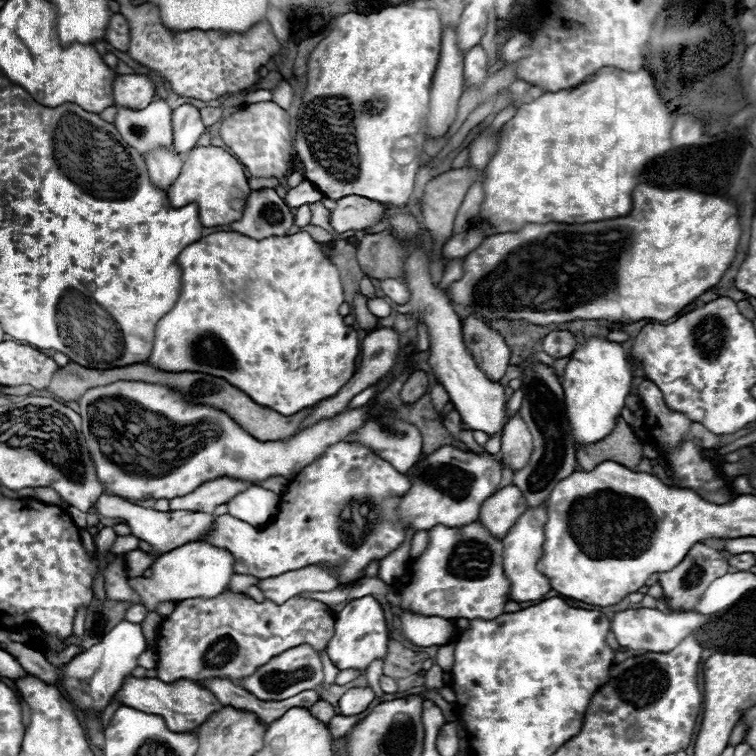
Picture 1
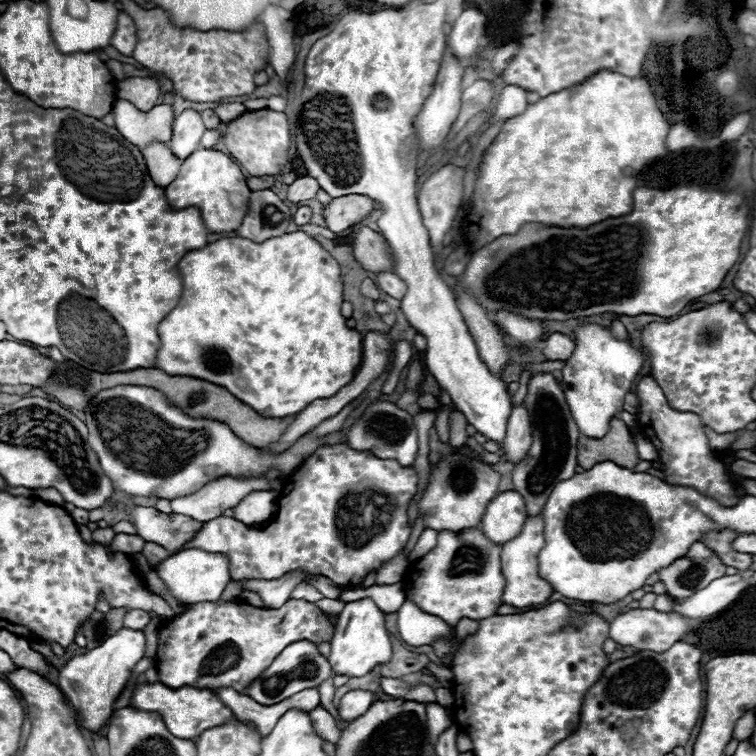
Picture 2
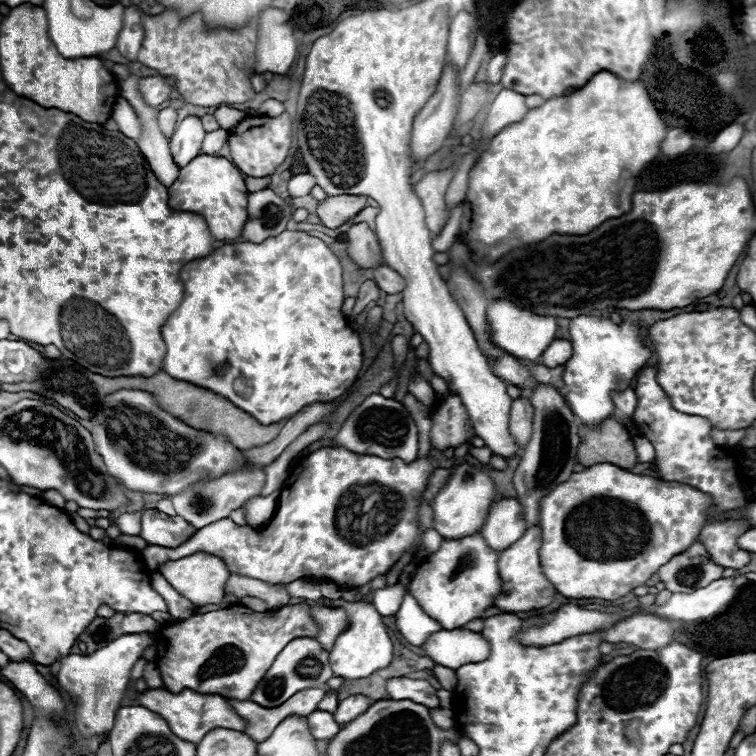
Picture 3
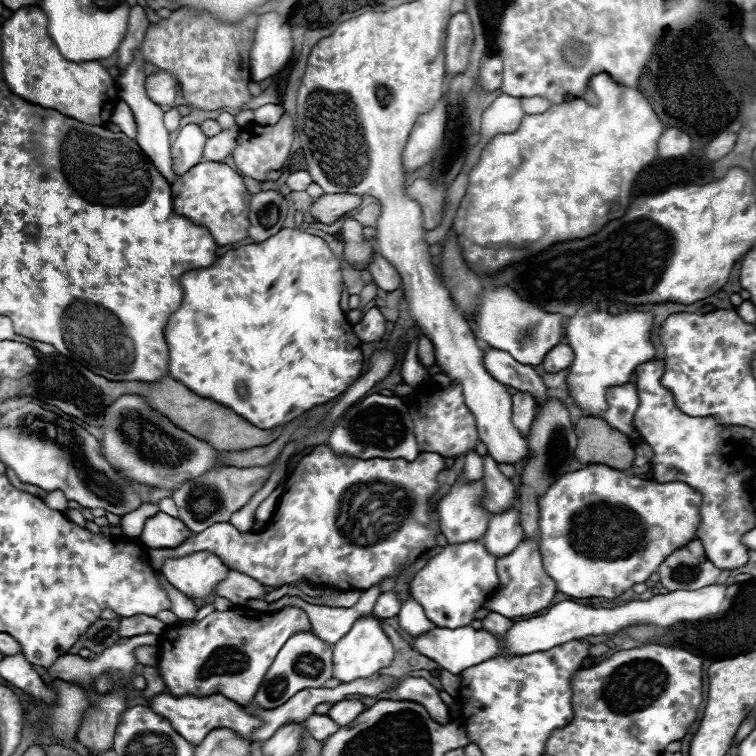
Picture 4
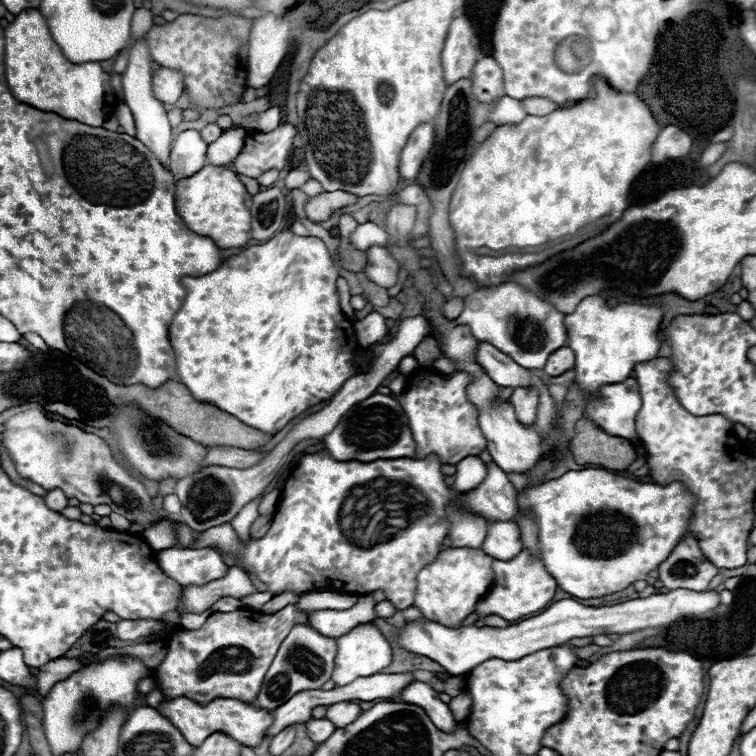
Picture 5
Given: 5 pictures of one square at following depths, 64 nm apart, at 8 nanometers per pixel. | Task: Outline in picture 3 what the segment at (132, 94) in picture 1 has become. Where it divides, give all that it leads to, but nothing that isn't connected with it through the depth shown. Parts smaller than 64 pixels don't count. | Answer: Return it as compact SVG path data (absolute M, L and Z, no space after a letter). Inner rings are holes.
M148 76L138 80L138 90L144 102L152 108L160 106L164 100L170 98L170 84L162 76Z

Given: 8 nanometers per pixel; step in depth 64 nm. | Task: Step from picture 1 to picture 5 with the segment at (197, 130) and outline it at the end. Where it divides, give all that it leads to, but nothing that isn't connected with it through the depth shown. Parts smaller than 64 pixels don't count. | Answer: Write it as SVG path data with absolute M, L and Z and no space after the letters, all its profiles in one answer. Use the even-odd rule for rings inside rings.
M184 130L176 136L170 152L170 170L176 180L192 176L206 164L206 146L198 130Z

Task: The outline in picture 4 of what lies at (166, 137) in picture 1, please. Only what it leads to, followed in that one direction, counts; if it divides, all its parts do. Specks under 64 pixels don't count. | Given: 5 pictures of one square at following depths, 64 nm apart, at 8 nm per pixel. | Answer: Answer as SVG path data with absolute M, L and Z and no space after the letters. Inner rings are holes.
M118 100L114 112L112 112L112 118L110 118L114 124L120 126L120 130L128 136L128 138L134 138L136 136L136 120L134 120L134 114L130 110L130 106L124 102L124 100ZM170 108L164 112L164 126L168 132L174 132L178 128L178 122L180 122L180 114L176 108Z

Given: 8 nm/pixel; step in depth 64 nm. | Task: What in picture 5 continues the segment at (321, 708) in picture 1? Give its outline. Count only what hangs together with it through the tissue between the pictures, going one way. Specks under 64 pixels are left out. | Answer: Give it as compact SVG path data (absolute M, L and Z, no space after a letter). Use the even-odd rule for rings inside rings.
M310 718L306 722L306 730L308 730L308 736L316 742L316 744L322 744L324 740L328 740L328 736L332 736L332 732L336 730L336 726L328 720L328 718Z

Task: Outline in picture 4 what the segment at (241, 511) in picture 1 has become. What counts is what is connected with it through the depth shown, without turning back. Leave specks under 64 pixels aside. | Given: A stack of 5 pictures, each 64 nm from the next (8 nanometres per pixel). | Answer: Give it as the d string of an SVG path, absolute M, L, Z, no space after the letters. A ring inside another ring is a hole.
M276 488L264 502L260 502L260 506L256 508L256 514L254 514L256 522L268 522L272 518L272 512L274 512L276 502L278 502L278 498L280 498L282 492L284 492L282 488Z

